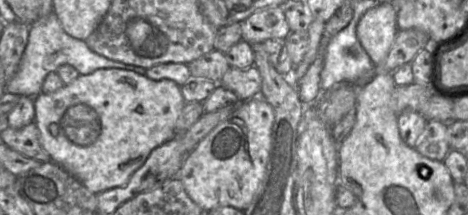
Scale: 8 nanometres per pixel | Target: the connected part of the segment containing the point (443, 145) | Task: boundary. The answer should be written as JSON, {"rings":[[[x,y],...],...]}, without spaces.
{"rings":[[[428,120],[415,149],[429,159],[443,161],[451,150],[447,127],[447,123]]]}

